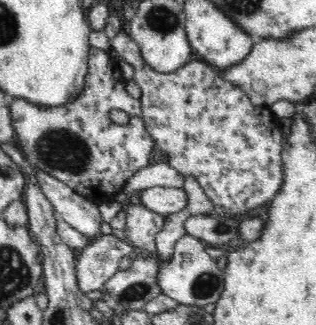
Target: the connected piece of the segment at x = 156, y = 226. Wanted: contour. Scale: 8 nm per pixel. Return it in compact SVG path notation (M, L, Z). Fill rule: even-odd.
M131 204L127 208L125 234L127 242L132 246L144 248L148 252L157 252L156 234L164 228L164 215L158 214L148 207Z

